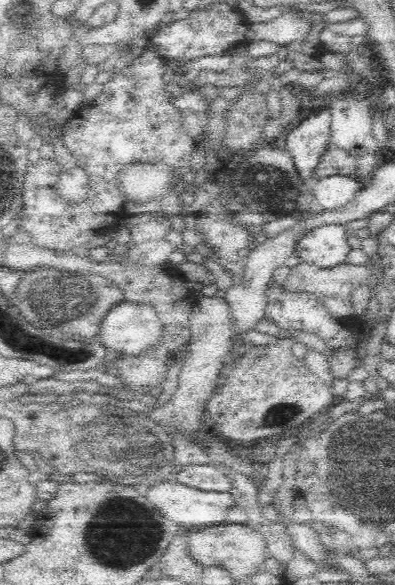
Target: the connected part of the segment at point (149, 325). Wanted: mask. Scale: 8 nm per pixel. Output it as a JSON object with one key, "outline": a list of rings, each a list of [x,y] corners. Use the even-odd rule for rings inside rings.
{"outline":[[[124,300],[121,304],[113,306],[109,314],[103,318],[98,336],[105,348],[115,350],[119,355],[139,356],[151,352],[157,344],[162,344],[163,324],[153,306]]]}

